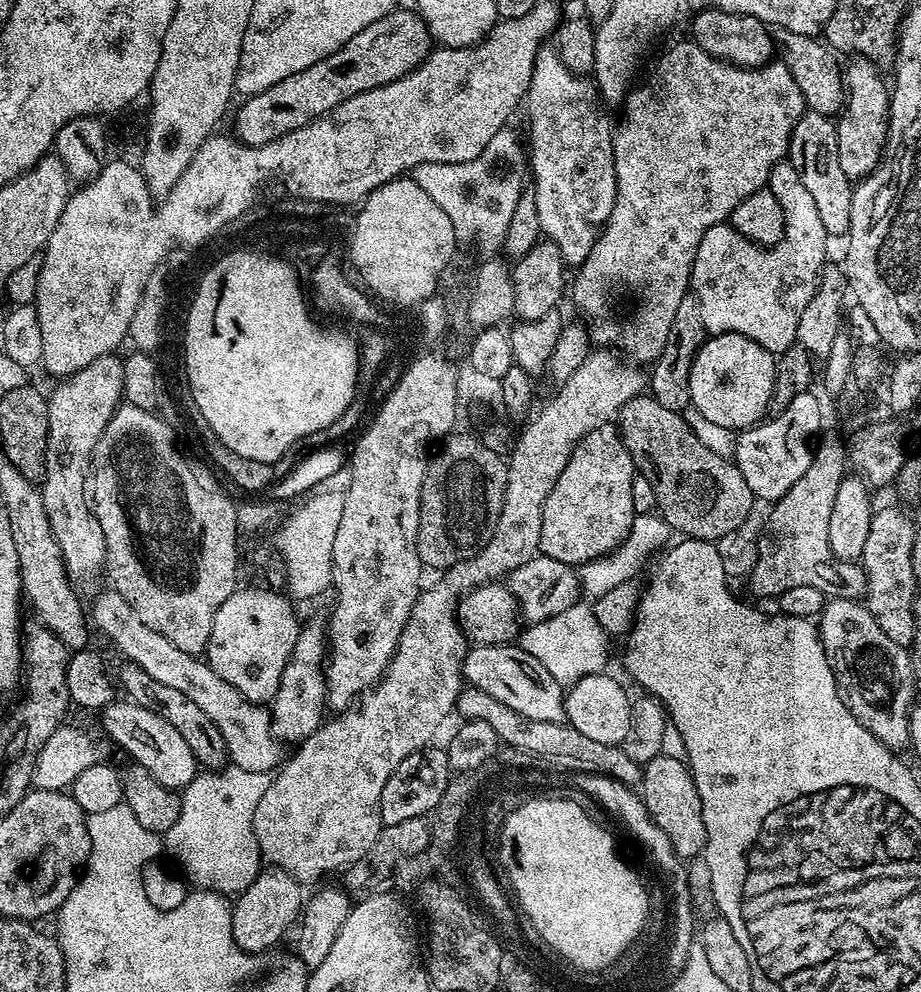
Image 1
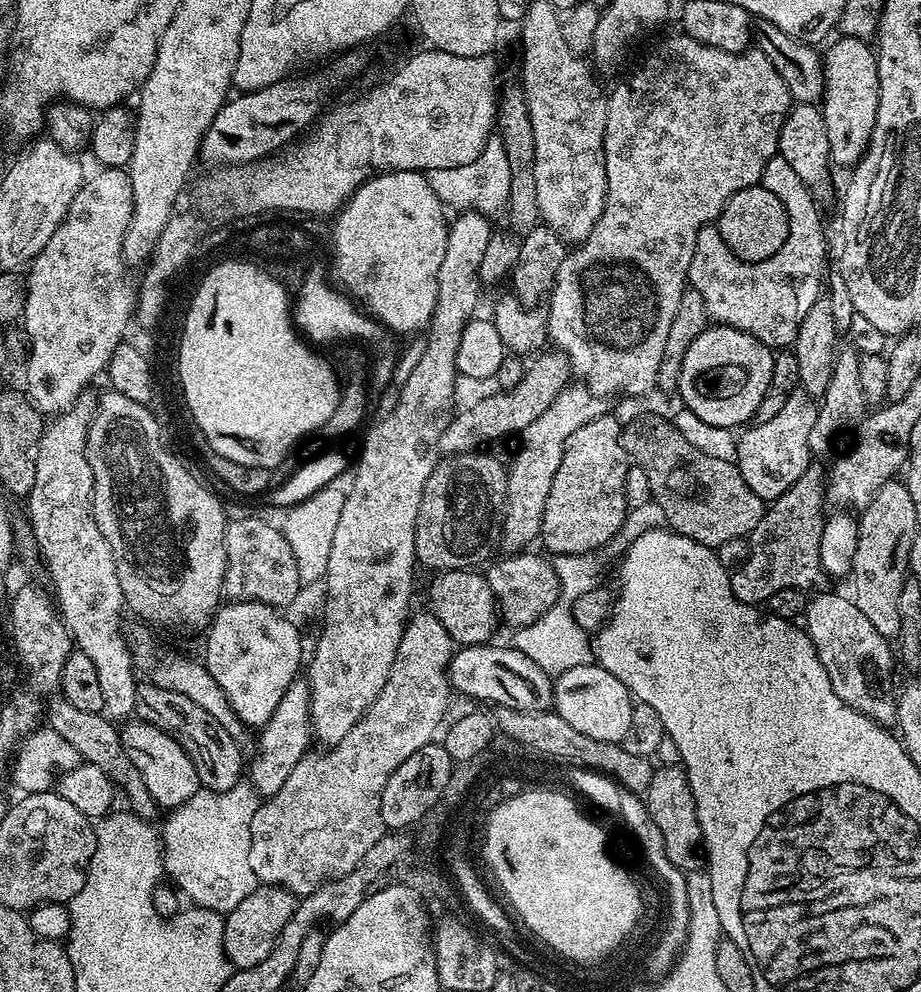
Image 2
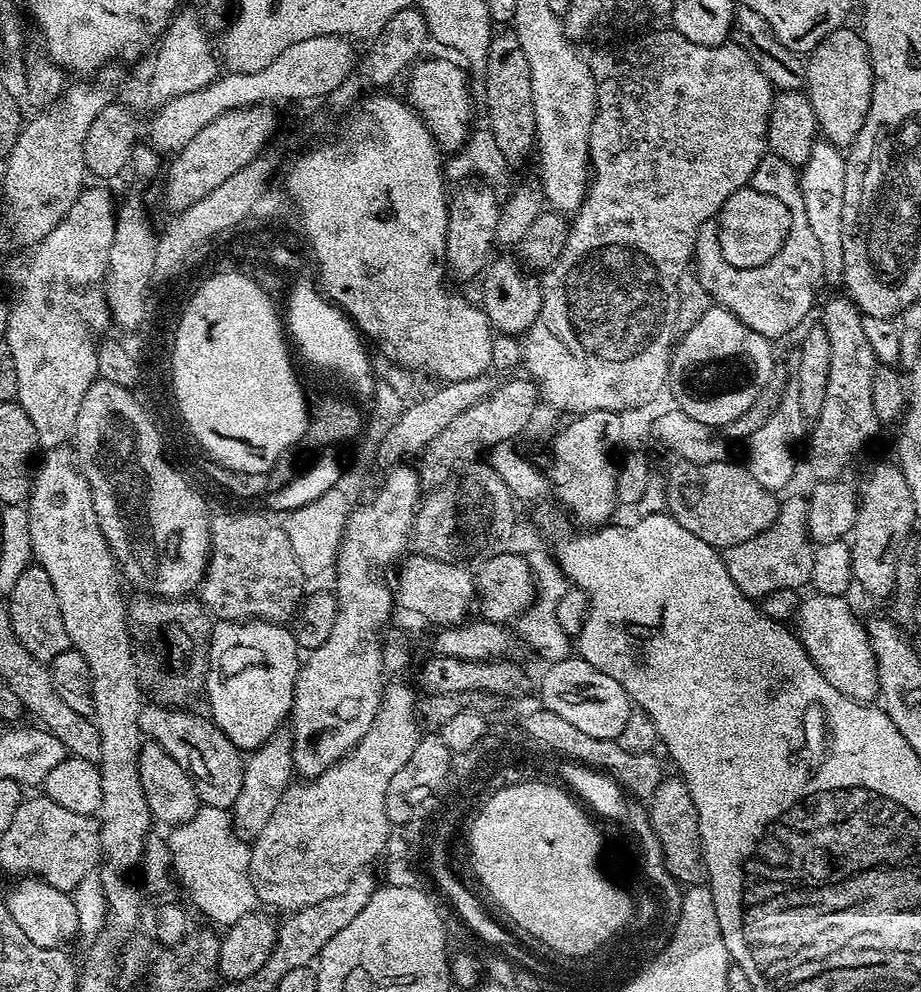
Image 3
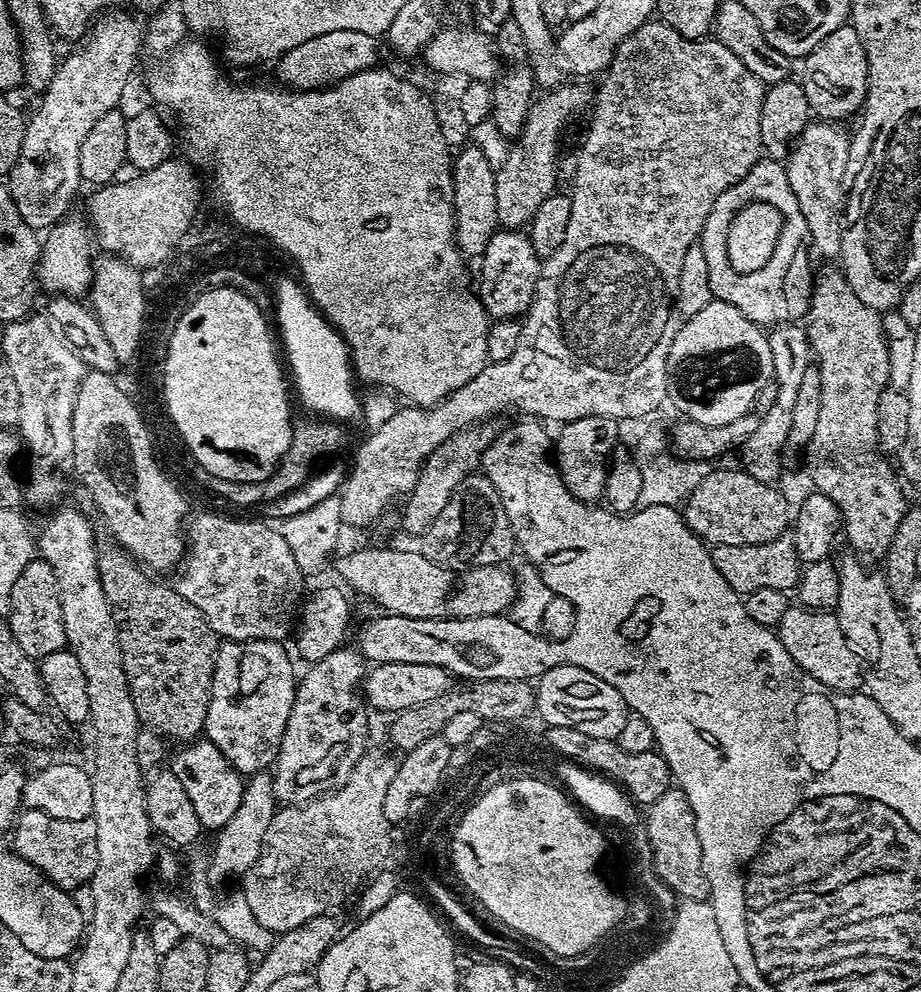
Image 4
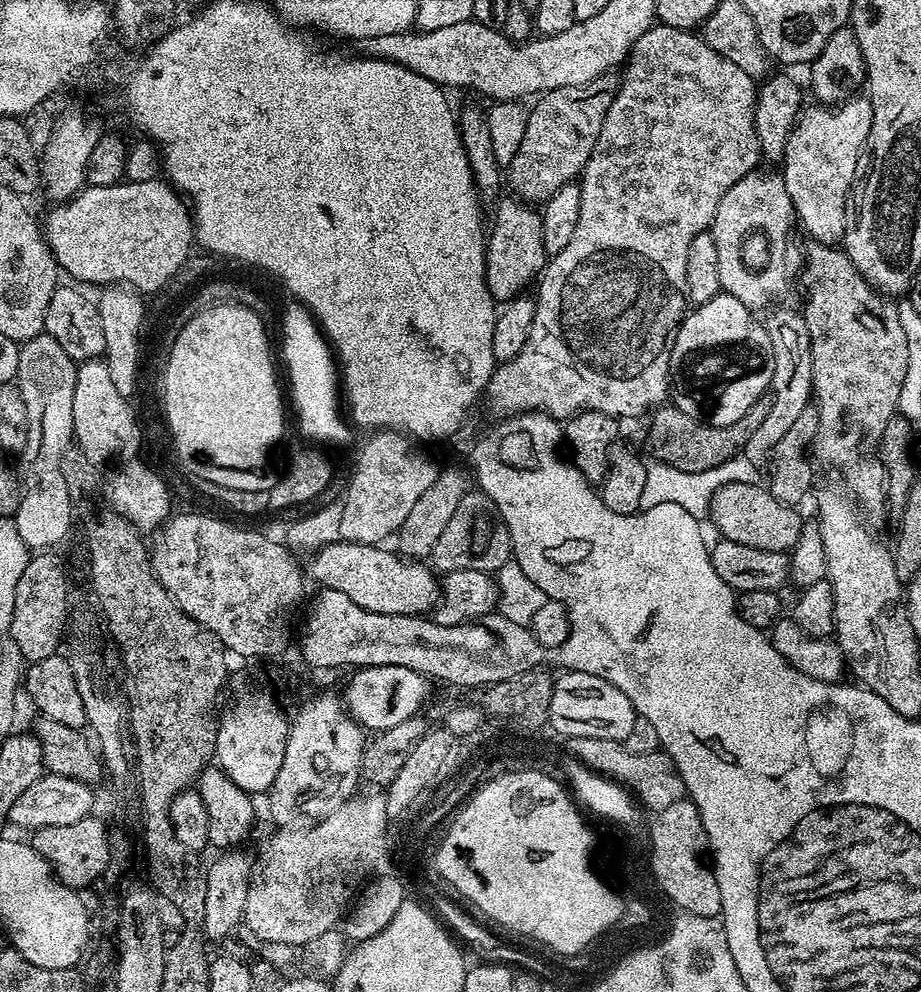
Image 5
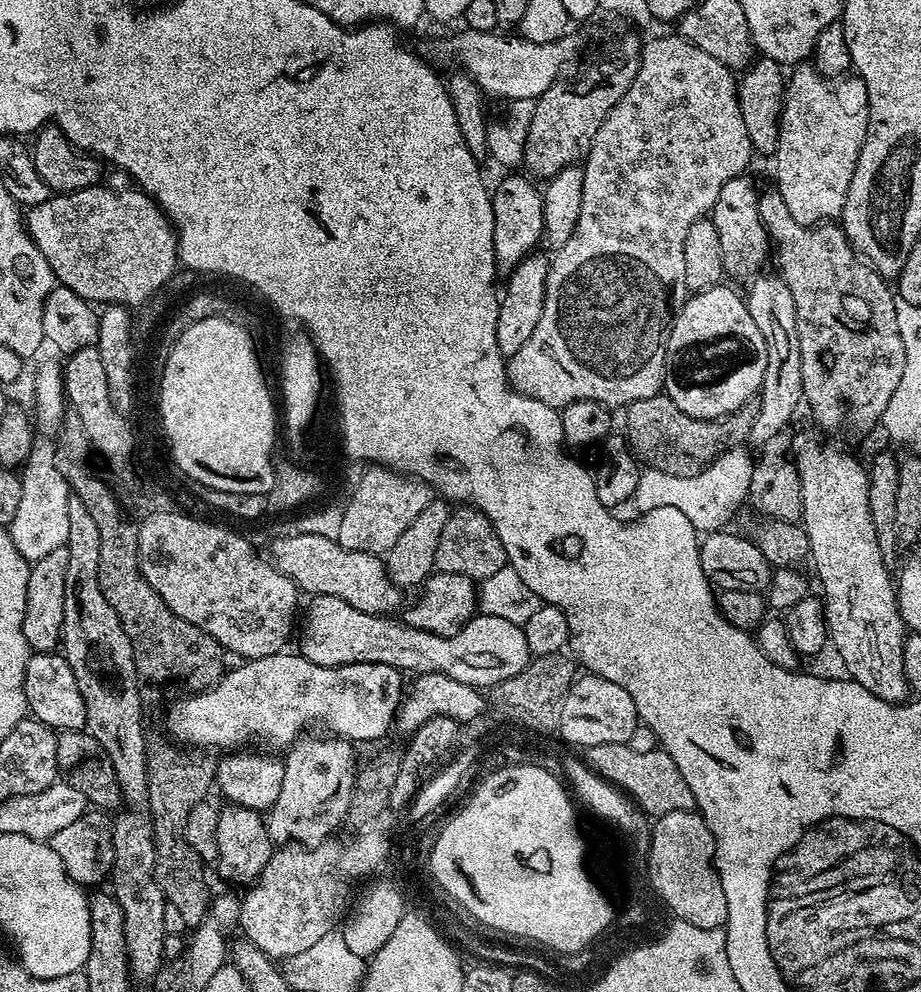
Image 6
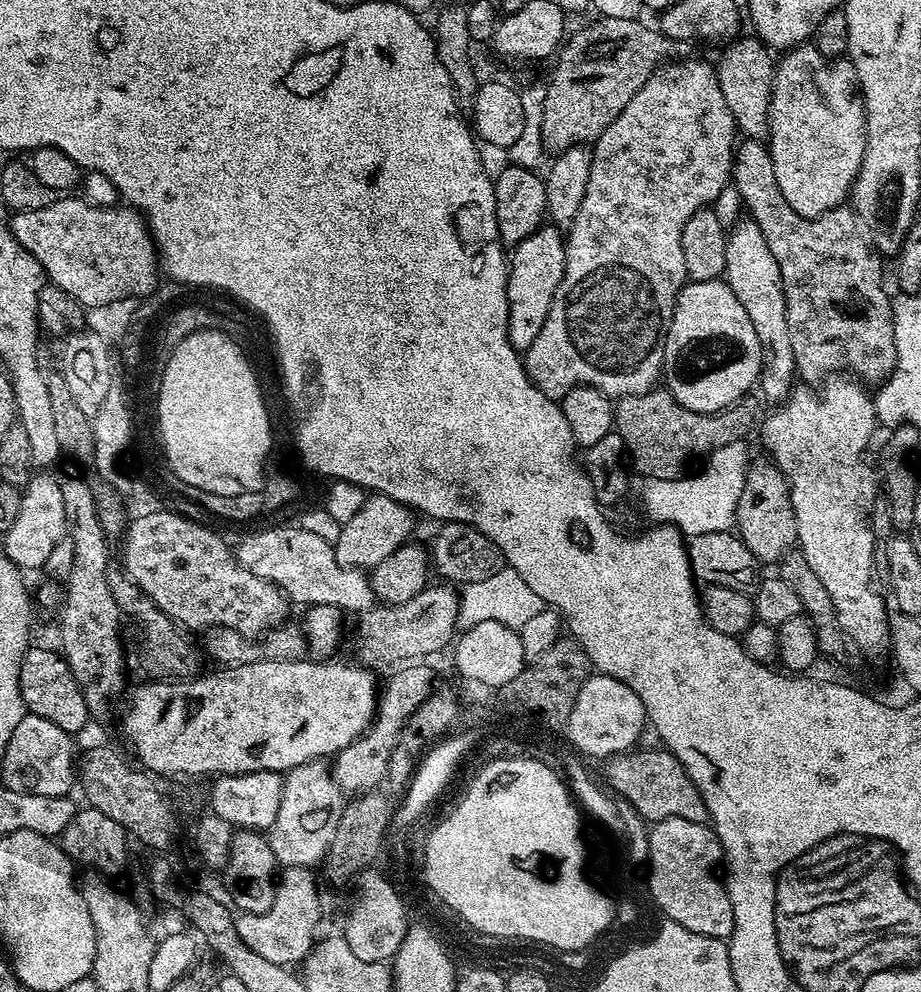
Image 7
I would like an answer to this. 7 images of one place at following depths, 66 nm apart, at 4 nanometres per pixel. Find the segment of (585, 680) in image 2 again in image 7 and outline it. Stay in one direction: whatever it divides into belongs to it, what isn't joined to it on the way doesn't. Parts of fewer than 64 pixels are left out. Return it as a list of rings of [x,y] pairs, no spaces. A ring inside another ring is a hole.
[[[601,676],[599,680],[592,680],[581,692],[580,700],[572,716],[571,747],[577,752],[585,752],[588,756],[604,756],[611,758],[619,756],[636,748],[636,739],[641,734],[646,723],[642,698],[630,690],[618,678]]]

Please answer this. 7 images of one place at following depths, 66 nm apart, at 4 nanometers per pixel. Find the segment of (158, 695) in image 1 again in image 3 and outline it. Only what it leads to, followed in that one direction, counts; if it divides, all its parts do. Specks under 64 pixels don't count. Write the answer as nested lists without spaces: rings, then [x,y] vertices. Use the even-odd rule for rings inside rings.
[[[148,702],[140,709],[138,726],[145,737],[161,744],[166,754],[170,754],[170,758],[174,758],[174,762],[196,781],[196,794],[201,805],[231,809],[238,798],[238,790],[242,790],[245,757],[211,718],[188,710],[184,706]]]

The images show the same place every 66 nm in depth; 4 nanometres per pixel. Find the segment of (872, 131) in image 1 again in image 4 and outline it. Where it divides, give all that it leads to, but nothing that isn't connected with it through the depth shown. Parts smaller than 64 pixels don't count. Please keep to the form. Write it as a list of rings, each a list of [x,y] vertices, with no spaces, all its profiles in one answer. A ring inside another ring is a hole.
[[[851,23],[838,26],[838,30],[833,30],[831,34],[826,34],[822,42],[812,51],[809,56],[803,57],[804,93],[809,109],[816,112],[821,121],[824,122],[845,122],[852,115],[859,113],[864,106],[864,99],[868,97],[868,63],[866,62],[866,50],[862,46],[862,38],[858,38],[858,30],[852,28]]]

